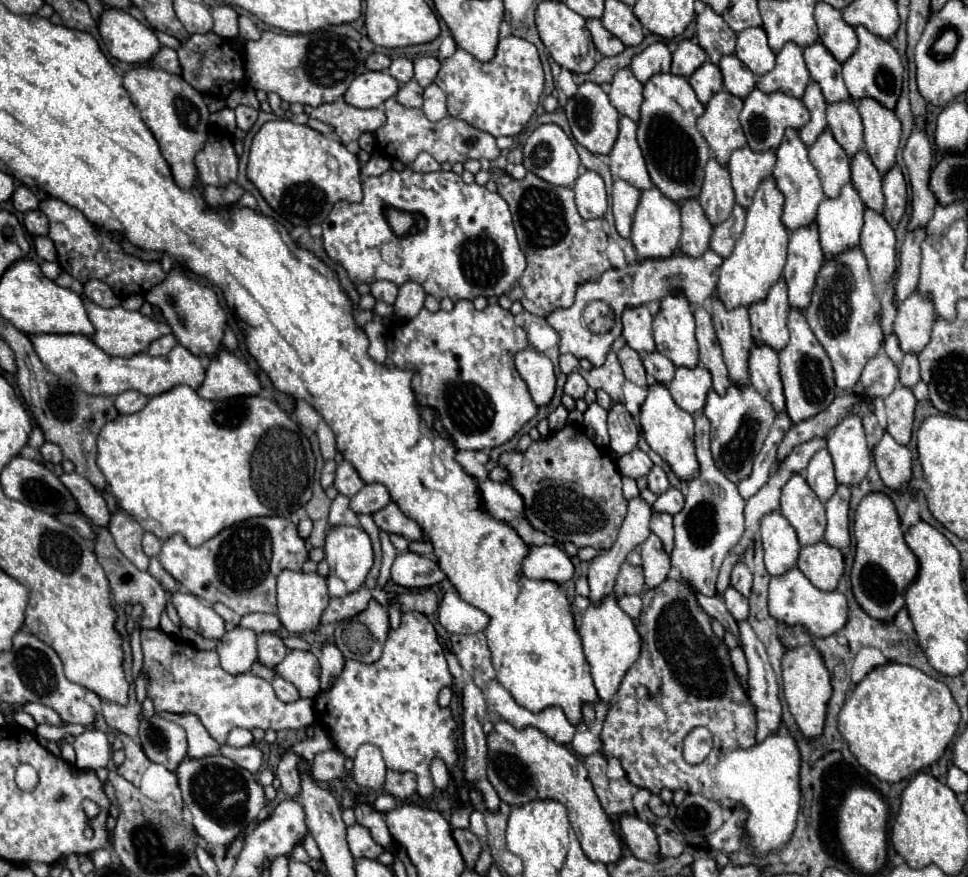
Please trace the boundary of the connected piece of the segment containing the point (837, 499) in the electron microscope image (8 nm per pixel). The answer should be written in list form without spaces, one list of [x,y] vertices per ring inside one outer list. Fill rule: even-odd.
[[[840,484],[834,496],[826,502],[826,534],[824,542],[836,548],[844,548],[850,544],[850,526],[848,526],[848,508],[850,508],[850,488]]]

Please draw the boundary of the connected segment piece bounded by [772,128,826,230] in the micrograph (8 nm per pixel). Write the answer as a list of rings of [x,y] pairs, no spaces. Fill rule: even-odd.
[[[786,128],[784,140],[782,140],[782,144],[778,146],[776,156],[778,156],[778,160],[776,160],[776,166],[774,166],[772,176],[776,178],[776,184],[778,184],[780,192],[784,194],[784,198],[786,198],[782,222],[784,222],[784,226],[790,228],[790,230],[800,228],[800,226],[808,226],[810,222],[816,220],[816,208],[818,208],[818,204],[820,204],[826,196],[824,196],[824,192],[822,192],[822,184],[820,184],[818,172],[816,172],[816,168],[812,166],[812,162],[810,162],[810,158],[808,158],[808,148],[806,148],[806,144],[800,140],[800,136],[798,136],[798,130]]]

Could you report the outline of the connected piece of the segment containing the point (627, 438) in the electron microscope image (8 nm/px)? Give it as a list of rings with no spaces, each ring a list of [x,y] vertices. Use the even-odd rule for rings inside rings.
[[[614,404],[608,412],[608,432],[610,432],[610,452],[614,456],[624,456],[632,452],[638,444],[638,426],[622,404]]]

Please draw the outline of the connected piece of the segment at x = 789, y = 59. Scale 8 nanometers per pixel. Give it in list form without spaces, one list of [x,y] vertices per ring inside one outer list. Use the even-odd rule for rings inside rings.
[[[794,42],[784,44],[784,48],[776,54],[774,70],[758,78],[758,84],[764,88],[764,92],[788,92],[796,98],[802,98],[808,82],[810,74],[806,70],[802,48]]]

